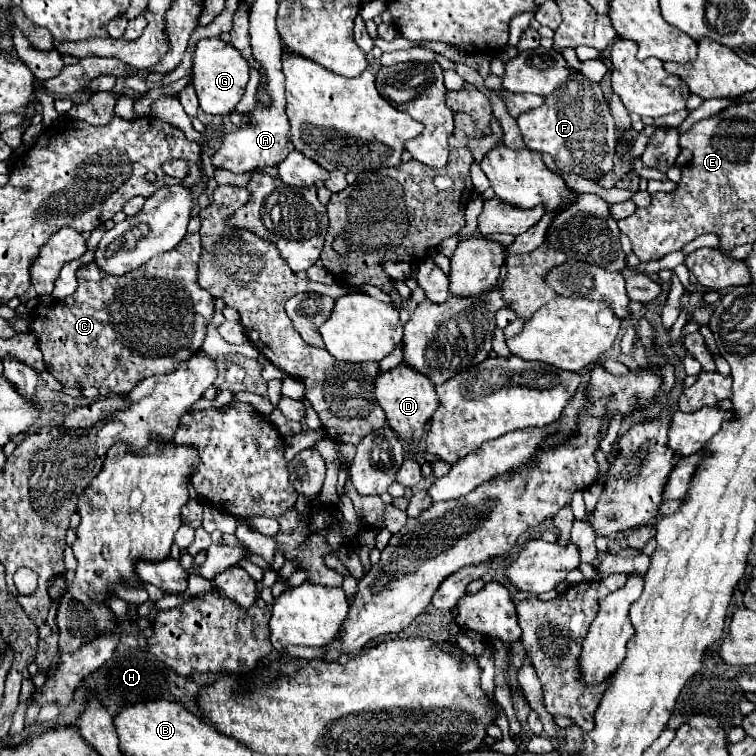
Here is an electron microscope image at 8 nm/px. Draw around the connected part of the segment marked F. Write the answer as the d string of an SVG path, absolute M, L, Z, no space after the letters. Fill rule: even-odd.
M598 83L560 85L552 95L544 97L544 107L536 107L518 117L522 139L528 149L550 153L564 171L598 181L614 167L616 131L608 103Z

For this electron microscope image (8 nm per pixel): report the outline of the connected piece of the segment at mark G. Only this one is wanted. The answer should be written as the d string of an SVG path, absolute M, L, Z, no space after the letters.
M206 37L200 39L196 45L192 73L194 73L192 85L196 87L202 111L210 115L228 115L234 111L234 107L246 93L246 83L250 79L250 65L240 55L240 51L234 49L228 41L220 37Z

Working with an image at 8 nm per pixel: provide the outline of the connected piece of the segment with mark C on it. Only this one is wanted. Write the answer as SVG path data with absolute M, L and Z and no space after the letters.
M186 233L186 237L168 253L160 253L156 257L152 257L146 265L138 267L136 271L130 271L128 275L122 275L122 277L114 277L114 275L108 275L104 271L100 271L94 263L84 263L78 271L76 271L76 279L78 279L78 289L64 297L64 299L54 299L50 305L46 303L38 303L28 315L30 315L30 331L36 335L38 339L38 347L44 355L44 365L48 367L48 371L64 385L64 387L78 387L78 389L84 389L84 387L96 387L96 389L102 389L106 387L108 391L112 393L128 393L136 383L140 383L142 379L146 377L152 377L152 375L164 375L164 373L172 373L182 361L190 359L192 353L196 353L202 343L204 343L204 337L206 337L206 327L210 325L212 321L212 315L214 315L214 299L208 291L204 291L200 285L198 285L198 257L200 257L200 235L198 233Z

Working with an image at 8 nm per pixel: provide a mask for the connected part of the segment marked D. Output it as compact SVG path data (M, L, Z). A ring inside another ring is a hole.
M400 363L392 371L380 371L376 377L376 399L380 407L386 411L388 425L406 441L412 443L412 453L420 451L420 441L426 423L438 409L438 397L434 391L434 383L420 375L420 371L412 371L406 363Z

